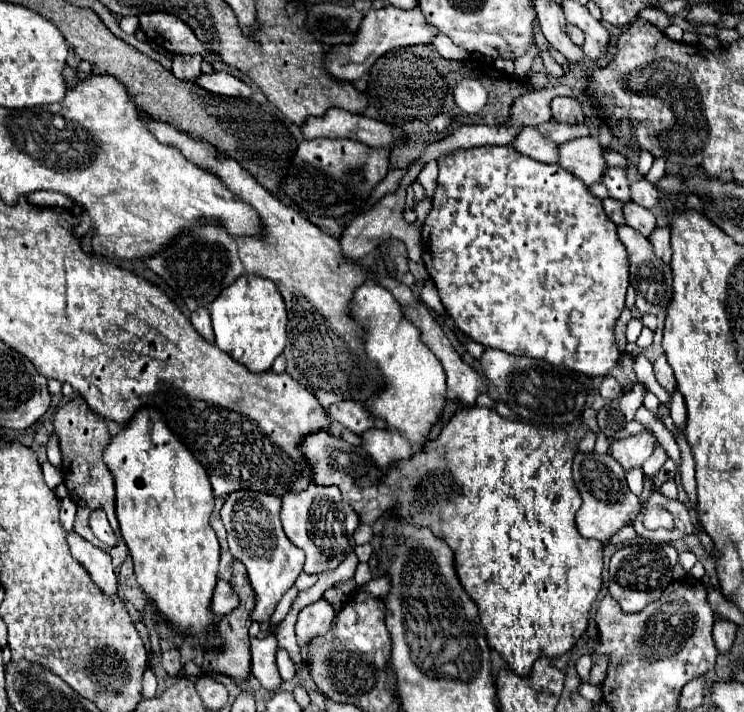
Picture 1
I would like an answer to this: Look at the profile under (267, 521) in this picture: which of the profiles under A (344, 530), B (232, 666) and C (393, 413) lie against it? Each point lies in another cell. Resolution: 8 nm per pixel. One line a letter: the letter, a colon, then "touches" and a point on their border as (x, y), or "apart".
A: touches (289, 538)
B: touches (251, 586)
C: apart

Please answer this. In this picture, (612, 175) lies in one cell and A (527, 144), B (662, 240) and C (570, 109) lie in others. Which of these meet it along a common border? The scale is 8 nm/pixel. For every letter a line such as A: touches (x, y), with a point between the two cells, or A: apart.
A: apart
B: apart
C: apart

